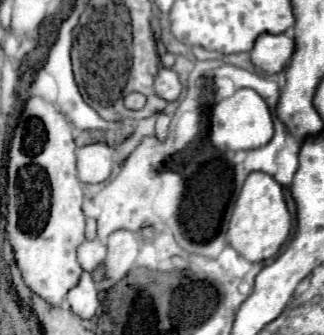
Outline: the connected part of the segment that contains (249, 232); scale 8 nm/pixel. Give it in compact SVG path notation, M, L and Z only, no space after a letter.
M262 171L250 173L234 205L230 229L226 233L228 243L248 261L266 261L278 255L280 247L290 235L290 227L292 227L290 213L286 209L280 183L268 173Z

